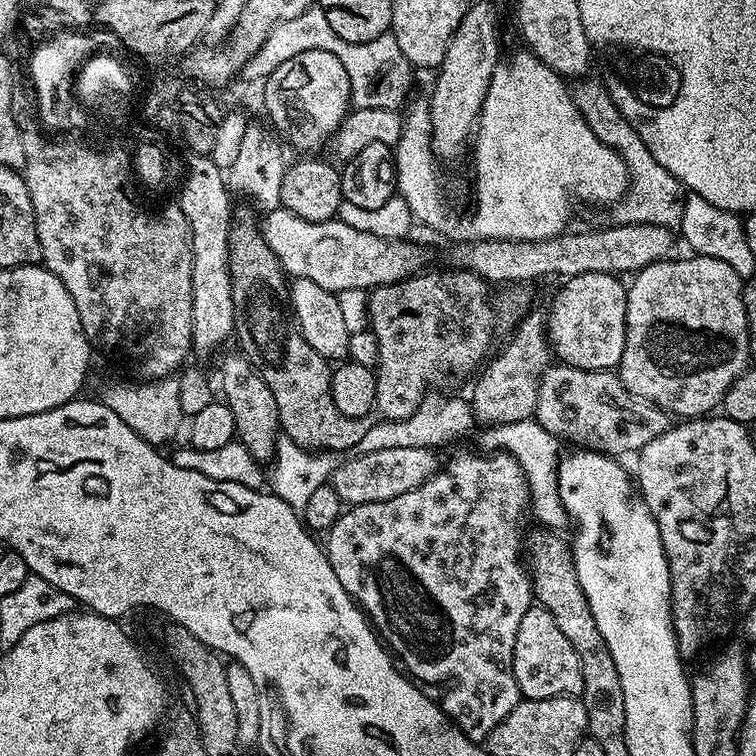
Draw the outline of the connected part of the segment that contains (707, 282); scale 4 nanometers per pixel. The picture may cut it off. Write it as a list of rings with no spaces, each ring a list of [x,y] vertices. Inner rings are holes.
[[[688,254],[685,260],[669,258],[659,260],[646,266],[641,272],[635,273],[627,285],[628,297],[626,298],[626,350],[622,350],[622,358],[618,365],[618,375],[626,390],[634,394],[639,400],[649,400],[663,408],[665,412],[676,418],[700,418],[711,413],[712,408],[721,403],[730,386],[750,366],[750,334],[746,320],[746,306],[744,305],[744,280],[734,265],[727,265],[718,258]]]

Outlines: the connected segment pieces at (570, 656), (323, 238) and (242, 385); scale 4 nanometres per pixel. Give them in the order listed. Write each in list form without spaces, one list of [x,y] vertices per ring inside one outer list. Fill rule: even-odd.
[[[533,603],[518,626],[518,638],[514,638],[514,678],[520,687],[520,695],[525,700],[558,698],[559,696],[579,697],[584,690],[582,682],[582,662],[578,650],[570,646],[570,638],[562,634],[554,614],[548,608]]]
[[[279,207],[273,212],[267,213],[262,220],[262,235],[266,246],[270,246],[270,250],[274,254],[274,258],[278,258],[278,262],[284,267],[285,273],[292,278],[310,278],[310,282],[318,282],[318,286],[322,286],[326,290],[337,294],[345,294],[344,292],[356,292],[359,288],[363,290],[371,290],[380,288],[384,284],[393,284],[399,280],[405,280],[407,276],[415,276],[417,272],[425,267],[424,252],[416,244],[411,244],[411,239],[405,238],[402,240],[387,240],[378,234],[366,234],[364,230],[354,230],[354,226],[346,226],[346,222],[342,222],[339,218],[327,220],[326,222],[306,222],[306,218],[298,218],[298,214],[290,214],[290,210]]]
[[[225,351],[219,357],[220,360],[220,384],[218,380],[218,388],[224,391],[222,396],[223,403],[230,406],[230,414],[234,414],[234,426],[236,427],[236,440],[244,444],[246,450],[253,455],[259,462],[268,462],[273,459],[276,450],[276,442],[281,435],[280,415],[278,414],[278,402],[274,402],[274,394],[270,394],[270,386],[266,386],[266,382],[258,374],[258,370],[254,370],[254,366],[239,351]]]

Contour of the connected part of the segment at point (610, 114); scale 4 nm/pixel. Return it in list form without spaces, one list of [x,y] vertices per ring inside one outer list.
[[[577,79],[571,85],[570,91],[574,98],[574,106],[578,106],[590,130],[594,130],[594,134],[598,134],[598,138],[602,138],[606,146],[613,148],[624,159],[628,167],[628,193],[614,205],[615,223],[649,224],[650,226],[662,226],[669,230],[675,229],[683,216],[686,195],[684,185],[678,182],[678,178],[674,178],[674,174],[670,174],[670,170],[665,170],[664,167],[658,166],[658,162],[654,162],[654,154],[646,150],[646,142],[638,138],[634,126],[630,126],[626,118],[622,118],[618,106],[614,106],[610,98],[607,87],[596,80],[588,79]]]

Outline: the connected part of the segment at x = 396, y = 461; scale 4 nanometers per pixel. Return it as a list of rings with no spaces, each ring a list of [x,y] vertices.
[[[397,446],[393,449],[374,450],[349,455],[345,464],[331,469],[330,484],[345,505],[369,504],[370,502],[386,502],[390,498],[398,498],[398,494],[406,494],[422,482],[426,482],[438,471],[437,454],[432,448],[418,446]]]

